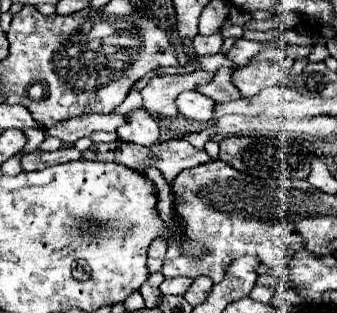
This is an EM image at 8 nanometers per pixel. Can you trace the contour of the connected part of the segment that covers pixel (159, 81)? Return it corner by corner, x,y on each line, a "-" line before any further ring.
191,72
191,74
175,74
175,76
155,76
151,82
141,90
143,108
149,114
163,114
163,116
177,116
177,96
187,90
195,90
213,80
213,72

